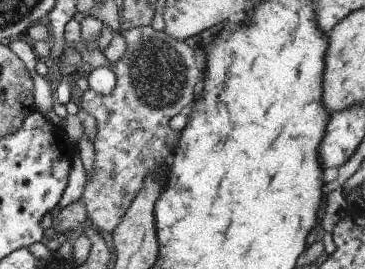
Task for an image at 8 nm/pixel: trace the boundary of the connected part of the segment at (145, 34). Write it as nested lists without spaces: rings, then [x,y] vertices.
[[[157,24],[118,33],[126,43],[126,53],[107,67],[114,73],[114,88],[105,95],[90,88],[78,95],[81,99],[78,109],[94,118],[96,133],[92,140],[92,173],[86,174],[80,198],[91,226],[98,233],[108,234],[124,217],[145,177],[158,172],[170,158],[179,135],[170,129],[168,121],[191,106],[203,77],[203,71],[196,69],[192,49],[184,41],[170,37]]]

